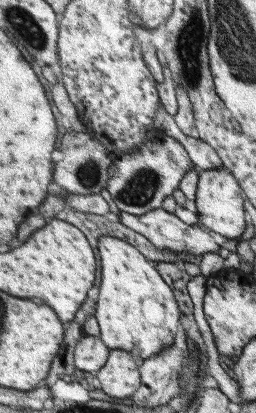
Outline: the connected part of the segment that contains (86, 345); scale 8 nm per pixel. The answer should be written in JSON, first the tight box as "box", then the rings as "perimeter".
{"box":[74,335,110,372],"perimeter":[[[86,335],[78,342],[74,349],[74,358],[76,358],[76,368],[86,372],[98,372],[110,357],[110,351],[100,337]]]}

